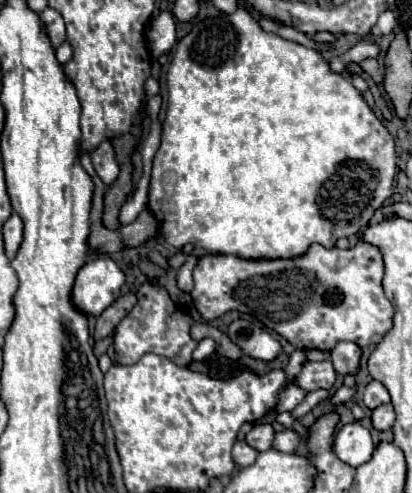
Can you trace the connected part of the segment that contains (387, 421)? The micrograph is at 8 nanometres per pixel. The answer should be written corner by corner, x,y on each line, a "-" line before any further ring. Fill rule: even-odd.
388,402
388,404
380,404
378,408
374,408
372,410
372,424
374,424
374,428
378,428
378,430
388,430
392,424
394,424
394,420
396,420
396,412
394,412
394,406

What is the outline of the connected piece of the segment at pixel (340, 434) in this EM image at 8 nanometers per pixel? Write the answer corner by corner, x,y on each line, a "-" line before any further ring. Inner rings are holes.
350,422
336,432
334,452
342,462
358,468
366,460
370,460
374,452
374,442
370,438
370,432
362,424

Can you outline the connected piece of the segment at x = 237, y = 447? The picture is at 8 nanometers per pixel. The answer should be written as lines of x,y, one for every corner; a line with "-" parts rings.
242,440
242,442
236,442
236,444
234,444
232,456
234,456
234,462
244,468
244,466
254,464
254,460
258,458
258,450
254,450
252,446
248,446
248,444

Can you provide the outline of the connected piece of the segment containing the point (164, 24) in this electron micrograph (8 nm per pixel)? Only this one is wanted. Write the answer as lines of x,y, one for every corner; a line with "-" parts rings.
162,10
158,18
154,18
148,26
148,46
154,58
164,52
170,52
176,44
176,20
170,10

